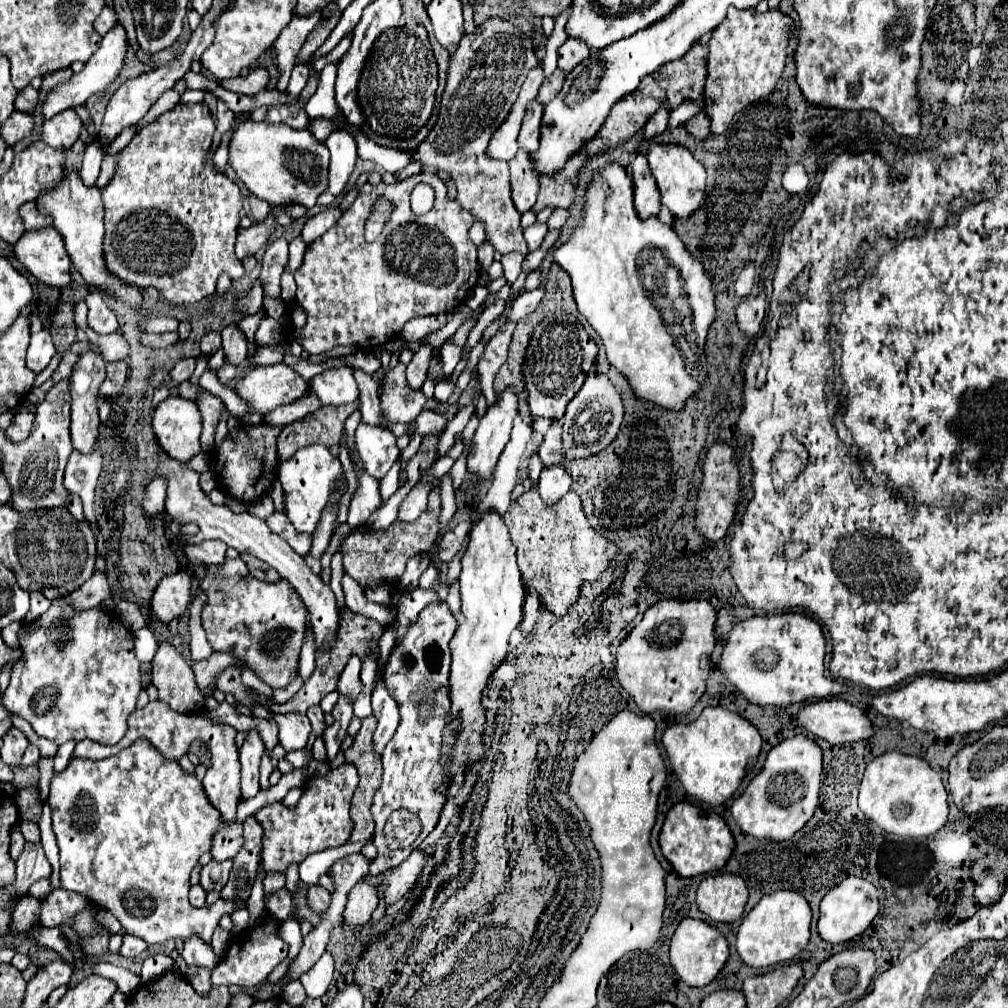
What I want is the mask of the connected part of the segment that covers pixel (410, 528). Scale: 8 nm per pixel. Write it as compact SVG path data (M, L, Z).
M431 492L429 496L429 506L427 510L415 520L415 522L393 522L385 530L375 530L375 528L355 528L353 534L349 534L341 546L343 554L343 568L345 572L359 582L363 590L367 588L377 588L383 584L397 586L403 572L405 564L409 558L429 552L433 548L433 542L437 538L437 518L441 512L441 498L437 492Z

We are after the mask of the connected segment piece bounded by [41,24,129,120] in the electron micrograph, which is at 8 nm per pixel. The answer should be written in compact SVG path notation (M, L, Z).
M117 24L113 30L109 30L105 36L103 36L103 42L101 42L101 48L89 58L89 62L85 64L85 68L79 72L79 74L73 74L73 78L57 88L53 88L45 98L43 98L43 104L41 104L41 116L43 120L49 120L53 118L57 112L63 112L67 108L75 108L75 106L83 106L85 100L95 94L95 92L101 92L105 90L115 78L117 74L121 72L123 68L123 58L125 58L125 52L127 52L129 44L127 44L127 36L125 36L125 30Z

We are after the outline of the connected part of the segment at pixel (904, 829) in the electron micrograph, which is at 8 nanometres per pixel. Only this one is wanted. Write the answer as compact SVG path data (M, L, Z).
M885 752L883 756L877 756L863 772L859 786L859 810L885 832L919 838L933 836L939 828L943 828L947 822L949 804L941 776L929 768L925 760L901 752Z

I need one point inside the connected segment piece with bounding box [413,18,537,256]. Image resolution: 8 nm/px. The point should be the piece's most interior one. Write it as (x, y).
(486, 71)

